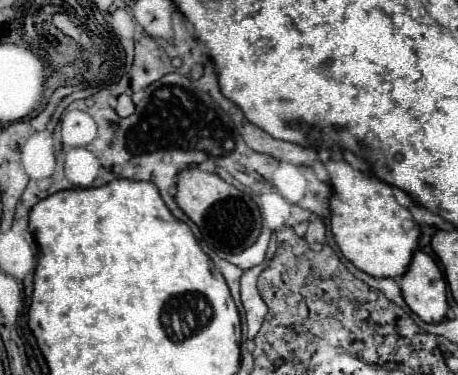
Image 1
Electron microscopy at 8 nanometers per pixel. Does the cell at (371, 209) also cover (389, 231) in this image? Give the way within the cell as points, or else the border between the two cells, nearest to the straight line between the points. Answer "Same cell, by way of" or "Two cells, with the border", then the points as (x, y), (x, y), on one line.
Same cell, by way of (385, 218)

